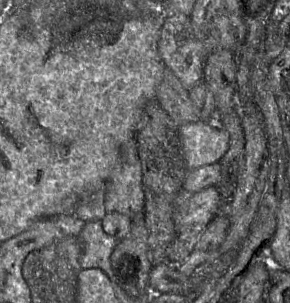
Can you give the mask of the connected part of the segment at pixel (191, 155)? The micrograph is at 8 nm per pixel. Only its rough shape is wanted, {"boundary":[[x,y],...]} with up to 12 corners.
{"boundary":[[219,118],[183,124],[187,171],[218,162],[230,144]]}

